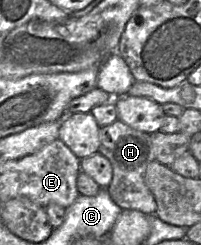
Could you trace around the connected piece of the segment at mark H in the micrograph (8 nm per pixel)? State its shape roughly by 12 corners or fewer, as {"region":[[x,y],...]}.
{"region":[[116,120],[100,128],[106,188],[122,210],[155,214],[144,179],[151,134]]}

